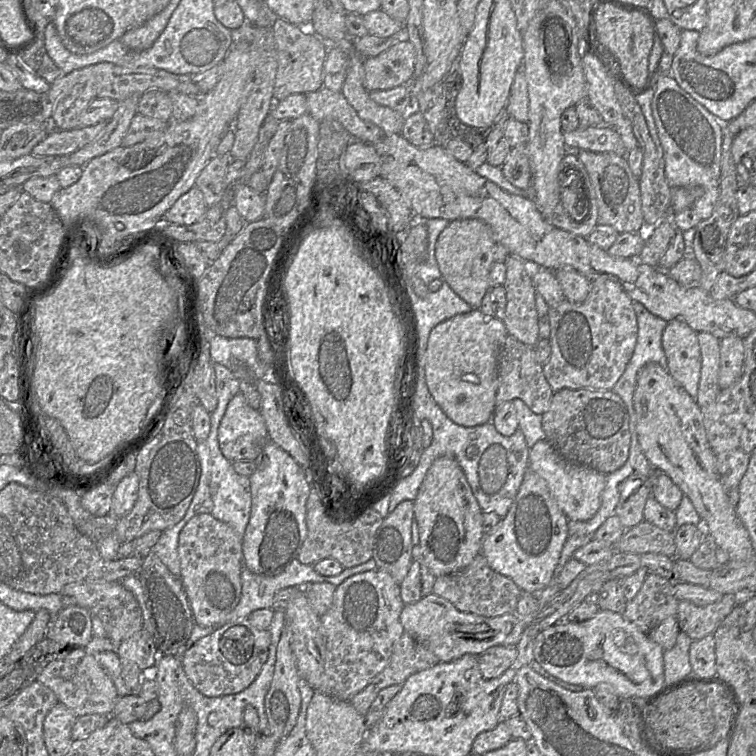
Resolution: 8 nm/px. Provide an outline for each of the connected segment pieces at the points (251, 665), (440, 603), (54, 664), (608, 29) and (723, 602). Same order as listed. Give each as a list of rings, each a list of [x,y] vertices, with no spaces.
[[[248,619],[236,620],[216,626],[211,634],[187,646],[180,659],[187,677],[203,695],[231,695],[243,691],[256,679],[268,658],[270,643],[268,629],[258,629]]]
[[[430,593],[419,601],[404,605],[400,622],[406,633],[429,649],[439,662],[449,662],[465,654],[479,655],[494,646],[515,646],[537,613],[519,615],[515,612],[497,617],[484,617],[458,610],[448,600]]]
[[[71,648],[62,651],[43,669],[36,680],[50,688],[55,693],[58,702],[68,707],[77,717],[86,714],[110,716],[119,697],[111,678],[86,648]]]
[[[610,3],[599,4],[595,9],[595,28],[598,39],[619,62],[625,78],[641,87],[648,75],[648,58],[654,43],[654,19],[636,10],[624,10]]]
[[[727,593],[722,598],[708,605],[696,605],[689,601],[678,601],[677,619],[682,632],[687,634],[693,641],[702,639],[708,634],[713,634],[716,628],[721,624],[724,618],[738,604],[739,596],[734,593]]]

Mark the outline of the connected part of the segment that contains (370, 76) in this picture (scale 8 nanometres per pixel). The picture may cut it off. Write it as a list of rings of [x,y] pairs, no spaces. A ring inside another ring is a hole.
[[[401,40],[377,56],[364,57],[364,87],[370,92],[409,83],[414,78],[415,58],[409,40]]]

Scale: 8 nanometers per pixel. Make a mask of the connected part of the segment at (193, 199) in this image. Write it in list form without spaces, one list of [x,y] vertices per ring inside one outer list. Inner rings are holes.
[[[192,187],[180,196],[163,219],[168,223],[190,225],[200,221],[207,211],[207,205],[202,192],[197,187]]]

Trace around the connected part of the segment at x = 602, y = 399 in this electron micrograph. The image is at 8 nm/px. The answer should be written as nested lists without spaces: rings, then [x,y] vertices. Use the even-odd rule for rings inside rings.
[[[561,389],[553,392],[549,409],[541,415],[544,439],[566,461],[595,469],[605,475],[620,469],[628,459],[630,417],[622,399],[611,390]]]

